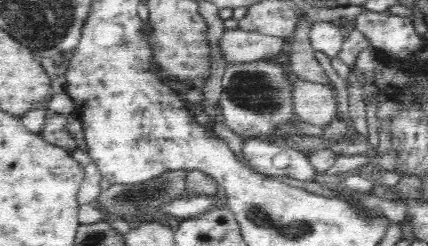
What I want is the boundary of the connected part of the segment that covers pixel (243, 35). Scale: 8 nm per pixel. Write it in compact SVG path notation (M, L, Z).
M225 29L220 38L220 51L226 66L267 59L282 52L284 37L263 35L256 31Z

